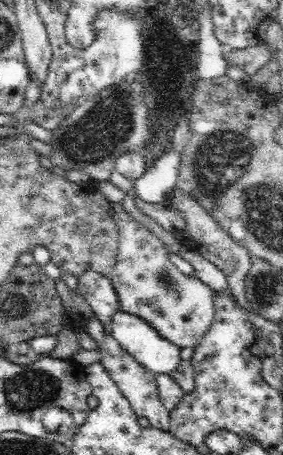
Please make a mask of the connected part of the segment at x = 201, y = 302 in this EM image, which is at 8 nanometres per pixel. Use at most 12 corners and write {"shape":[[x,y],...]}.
{"shape":[[111,203],[120,308],[180,349],[213,323],[213,289]]}

